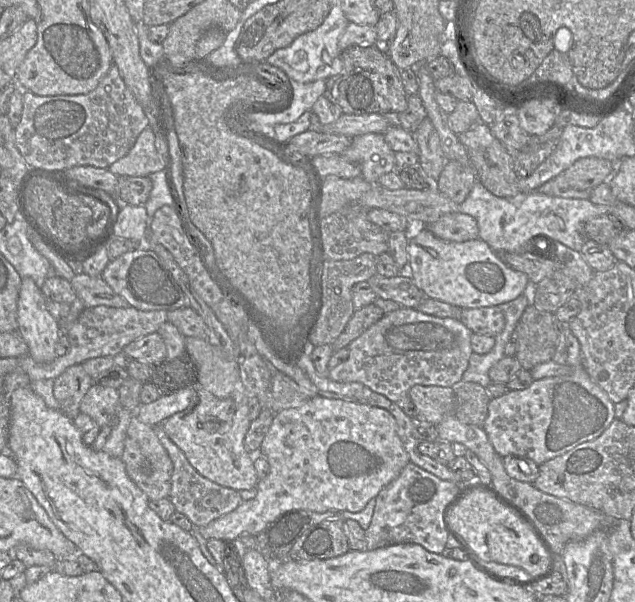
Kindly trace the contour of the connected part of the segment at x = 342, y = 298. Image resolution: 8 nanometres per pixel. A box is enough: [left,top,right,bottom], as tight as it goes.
[310,253,376,347]

